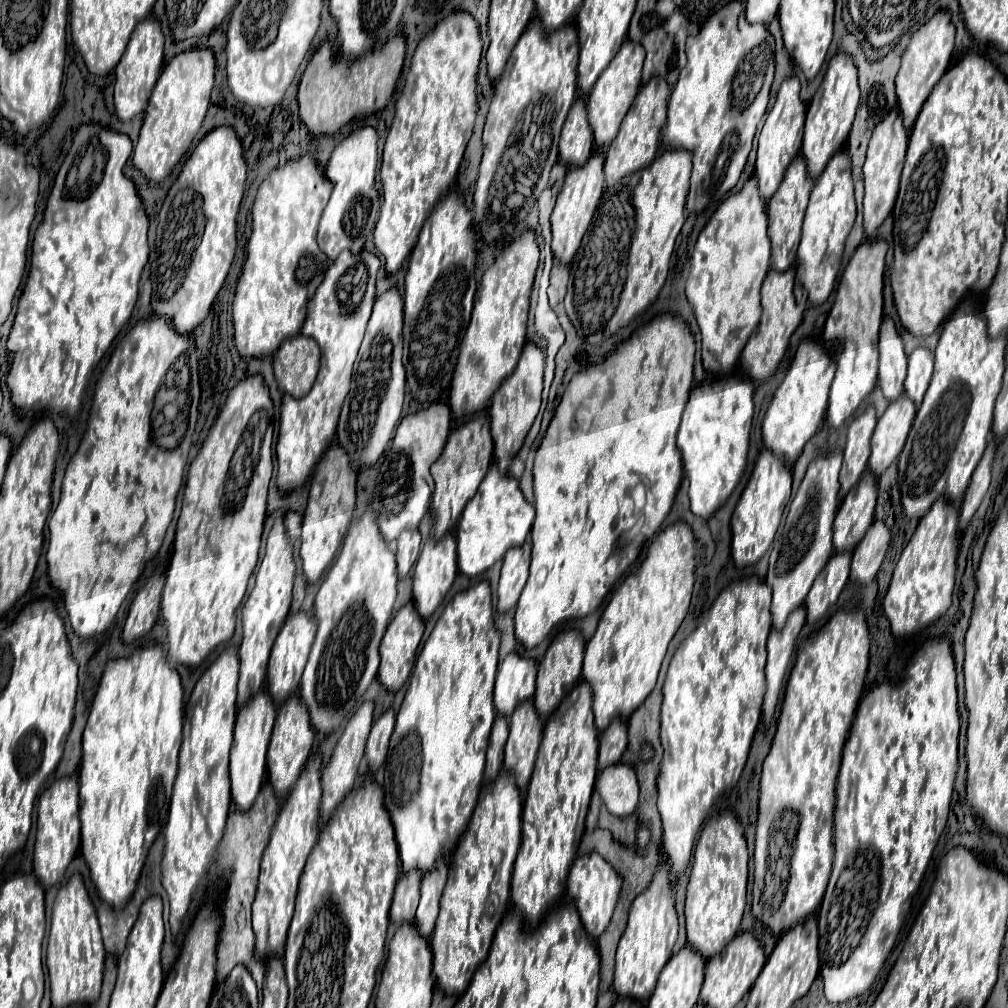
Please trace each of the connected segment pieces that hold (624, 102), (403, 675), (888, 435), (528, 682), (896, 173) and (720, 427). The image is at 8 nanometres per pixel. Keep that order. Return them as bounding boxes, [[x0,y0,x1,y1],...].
[[588,40,644,146],[378,604,424,692],[868,394,914,478],[494,652,536,718],[864,110,908,238],[678,378,754,518]]

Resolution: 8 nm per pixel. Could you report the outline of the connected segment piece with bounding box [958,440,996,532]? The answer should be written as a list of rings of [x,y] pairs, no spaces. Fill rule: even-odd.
[[[990,440],[988,448],[984,452],[984,458],[980,460],[980,466],[976,466],[976,470],[972,474],[972,480],[970,480],[970,486],[966,490],[966,496],[964,496],[964,502],[962,502],[962,510],[960,510],[960,520],[958,520],[960,532],[966,530],[966,526],[970,524],[970,518],[978,510],[978,506],[980,506],[988,486],[990,486],[990,464],[994,460],[994,448],[996,448],[996,442]]]

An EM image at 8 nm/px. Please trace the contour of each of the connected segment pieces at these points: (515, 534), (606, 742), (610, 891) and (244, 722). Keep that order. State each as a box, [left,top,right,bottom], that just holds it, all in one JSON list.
[[456,466,536,576],[598,718,628,770],[566,852,622,938],[230,692,276,812]]

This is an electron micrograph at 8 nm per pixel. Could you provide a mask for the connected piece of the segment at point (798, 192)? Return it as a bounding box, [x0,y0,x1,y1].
[768,156,814,270]

